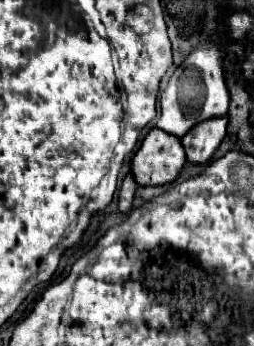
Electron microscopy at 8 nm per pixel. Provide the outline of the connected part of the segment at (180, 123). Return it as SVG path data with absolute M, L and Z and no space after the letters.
M202 45L202 49L196 49L192 55L186 57L184 65L174 71L168 87L162 91L160 119L156 121L156 127L182 139L200 121L224 117L228 111L228 103L230 95L224 83L222 49L218 49L218 45Z

